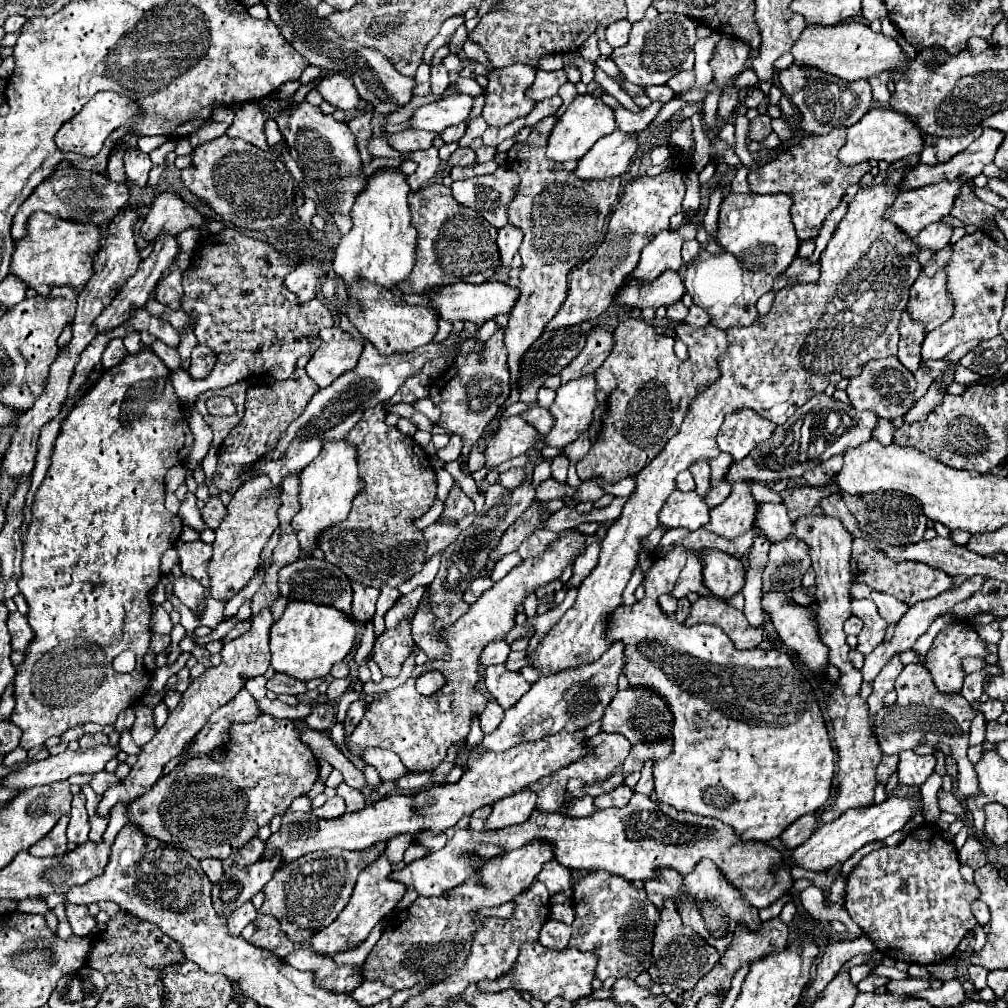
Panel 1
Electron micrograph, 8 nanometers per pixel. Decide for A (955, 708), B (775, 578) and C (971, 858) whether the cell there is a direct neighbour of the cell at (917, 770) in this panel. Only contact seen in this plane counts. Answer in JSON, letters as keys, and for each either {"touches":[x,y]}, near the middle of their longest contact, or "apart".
{"A":{"touches":[907,749]},"B":"apart","C":"apart"}

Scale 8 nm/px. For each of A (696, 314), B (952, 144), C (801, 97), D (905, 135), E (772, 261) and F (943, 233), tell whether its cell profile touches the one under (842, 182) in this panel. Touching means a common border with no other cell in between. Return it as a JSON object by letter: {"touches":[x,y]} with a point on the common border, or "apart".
{"A":"apart","B":"apart","C":{"touches":[822,134]},"D":{"touches":[841,148]},"E":{"touches":[790,208]},"F":"apart"}

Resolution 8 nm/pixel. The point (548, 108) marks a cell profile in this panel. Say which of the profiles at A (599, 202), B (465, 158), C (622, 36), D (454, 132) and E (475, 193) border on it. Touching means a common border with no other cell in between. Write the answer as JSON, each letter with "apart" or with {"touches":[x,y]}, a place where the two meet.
{"A":{"touches":[542,119]},"B":"apart","C":"apart","D":"apart","E":"apart"}

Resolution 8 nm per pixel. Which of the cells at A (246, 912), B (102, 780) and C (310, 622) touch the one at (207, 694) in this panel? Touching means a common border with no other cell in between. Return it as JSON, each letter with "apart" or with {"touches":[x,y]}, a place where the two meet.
{"A":"apart","B":{"touches":[110,787]},"C":{"touches":[269,643]}}

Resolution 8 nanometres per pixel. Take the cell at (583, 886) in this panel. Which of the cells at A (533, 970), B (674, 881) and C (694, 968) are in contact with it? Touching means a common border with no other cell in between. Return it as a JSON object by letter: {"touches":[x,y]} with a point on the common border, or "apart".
{"A":{"touches":[589,951]},"B":{"touches":[650,899]},"C":{"touches":[652,940]}}

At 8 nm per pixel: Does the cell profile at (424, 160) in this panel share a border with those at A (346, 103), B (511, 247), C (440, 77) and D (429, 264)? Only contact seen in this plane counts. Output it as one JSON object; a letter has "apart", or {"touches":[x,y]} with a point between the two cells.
{"A":"apart","B":"apart","C":"apart","D":{"touches":[420,188]}}

